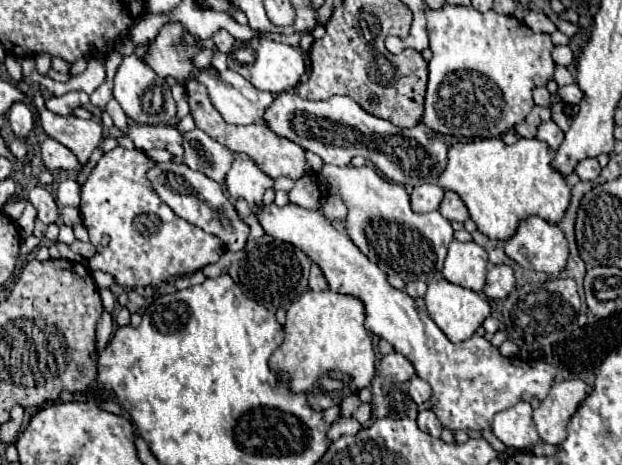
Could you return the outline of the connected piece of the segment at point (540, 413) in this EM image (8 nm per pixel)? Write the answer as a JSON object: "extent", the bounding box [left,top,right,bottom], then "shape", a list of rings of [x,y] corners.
{"extent":[534,379,590,445],"shape":[[[580,379],[554,383],[548,397],[534,411],[534,423],[544,443],[558,445],[566,439],[568,423],[586,399],[588,391],[590,387]]]}

